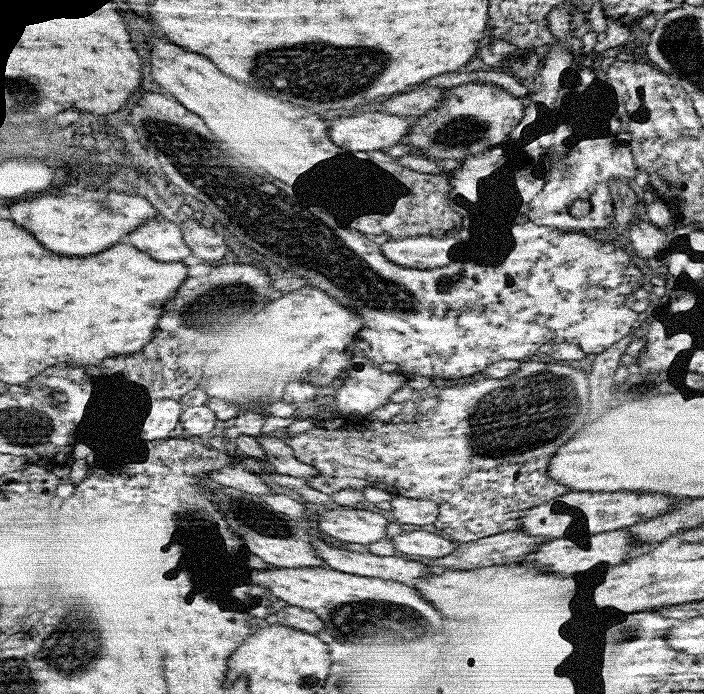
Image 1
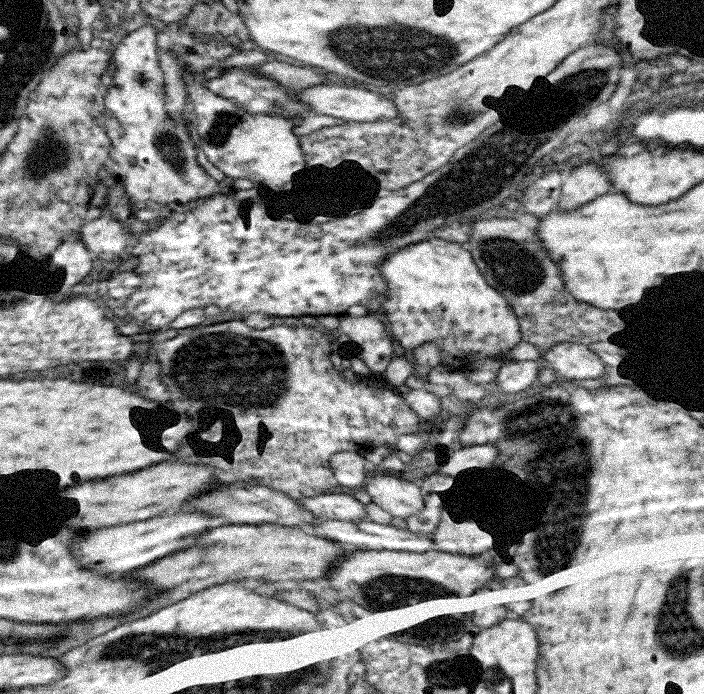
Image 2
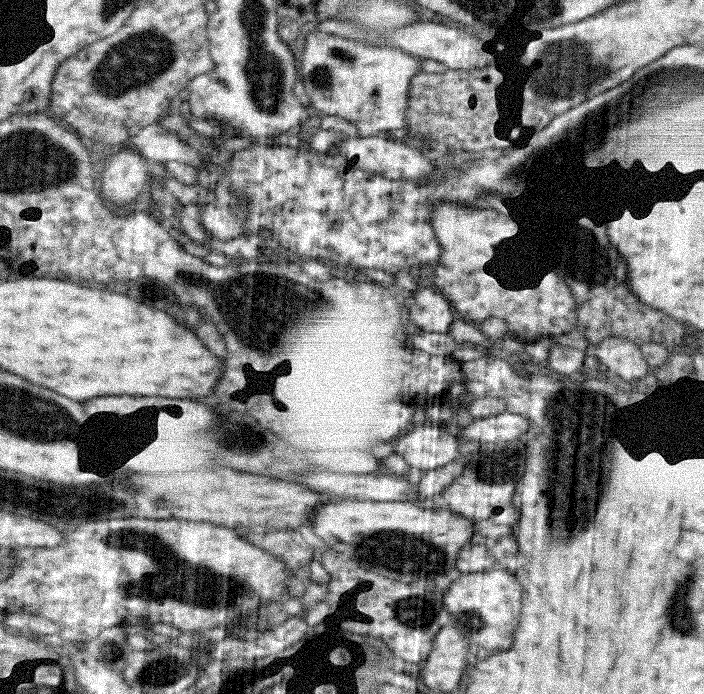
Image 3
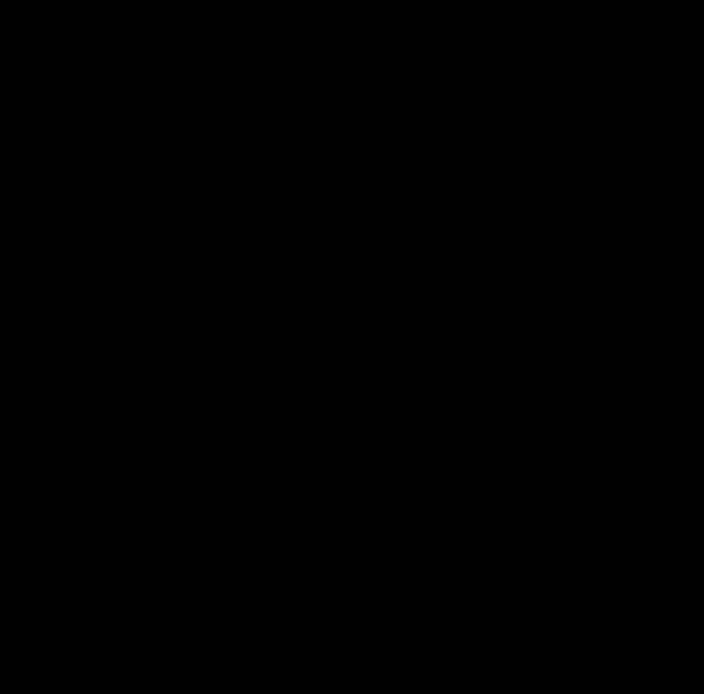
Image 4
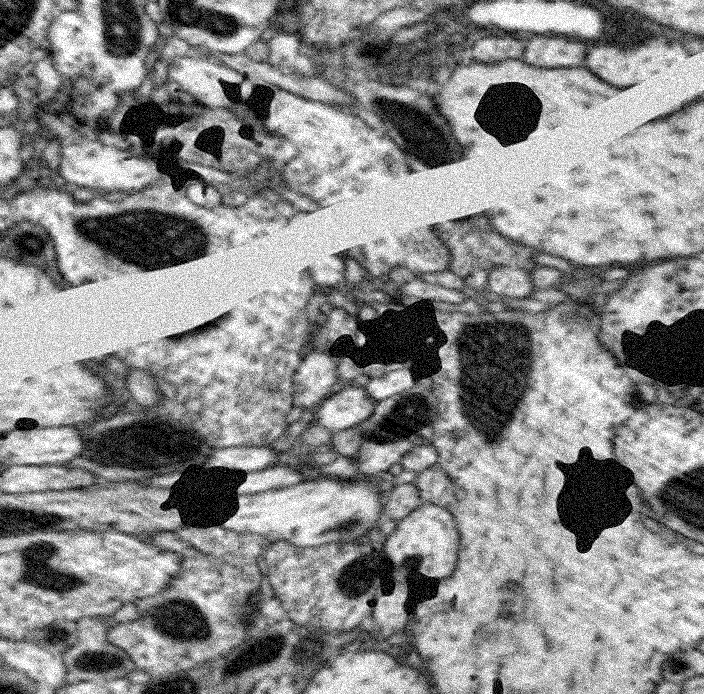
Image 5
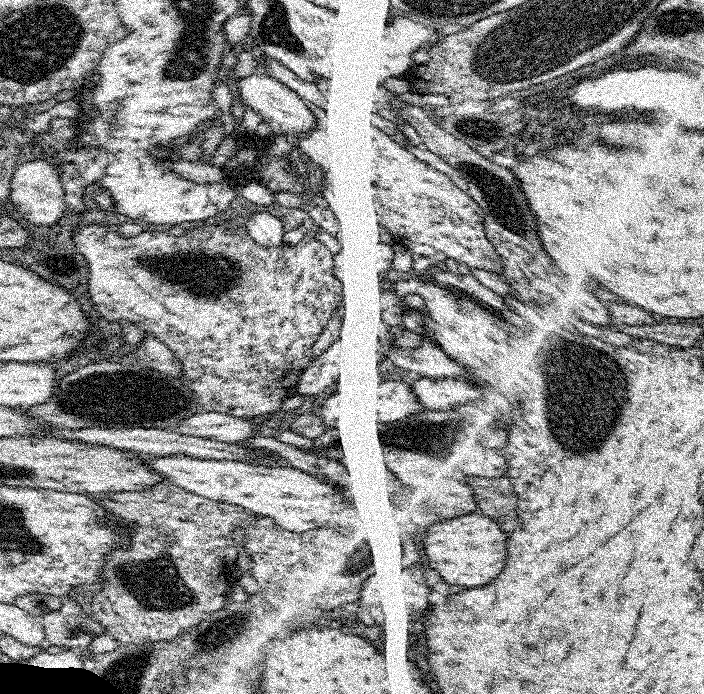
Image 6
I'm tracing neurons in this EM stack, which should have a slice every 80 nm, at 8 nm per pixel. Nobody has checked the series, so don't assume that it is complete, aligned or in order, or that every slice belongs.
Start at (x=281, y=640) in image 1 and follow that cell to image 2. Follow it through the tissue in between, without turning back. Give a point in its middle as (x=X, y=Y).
(x=506, y=659)

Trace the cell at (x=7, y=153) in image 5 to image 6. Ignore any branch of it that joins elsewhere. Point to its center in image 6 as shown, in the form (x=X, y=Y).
(x=37, y=194)

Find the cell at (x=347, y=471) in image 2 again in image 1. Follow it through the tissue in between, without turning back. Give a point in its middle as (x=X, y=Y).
(x=409, y=511)

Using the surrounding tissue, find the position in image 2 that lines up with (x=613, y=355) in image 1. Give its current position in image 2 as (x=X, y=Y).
(x=144, y=335)

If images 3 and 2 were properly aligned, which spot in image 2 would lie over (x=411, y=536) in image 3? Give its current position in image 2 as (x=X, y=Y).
(x=413, y=585)

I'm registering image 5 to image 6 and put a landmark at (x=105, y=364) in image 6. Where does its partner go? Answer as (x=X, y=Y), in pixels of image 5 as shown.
(x=110, y=417)

